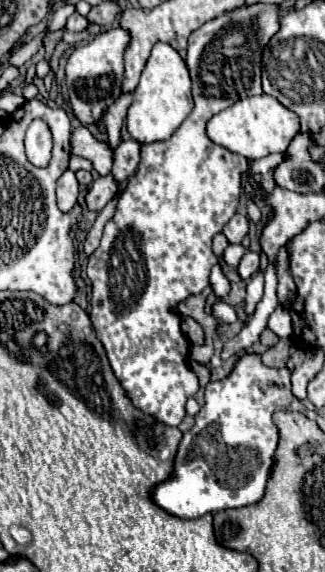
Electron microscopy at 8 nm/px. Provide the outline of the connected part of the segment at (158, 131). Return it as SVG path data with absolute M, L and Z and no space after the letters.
M156 43L142 71L140 83L134 89L134 101L126 115L128 133L140 143L166 141L182 125L182 121L190 115L192 107L194 103L190 95L190 75L188 75L188 67L184 59L170 45Z

